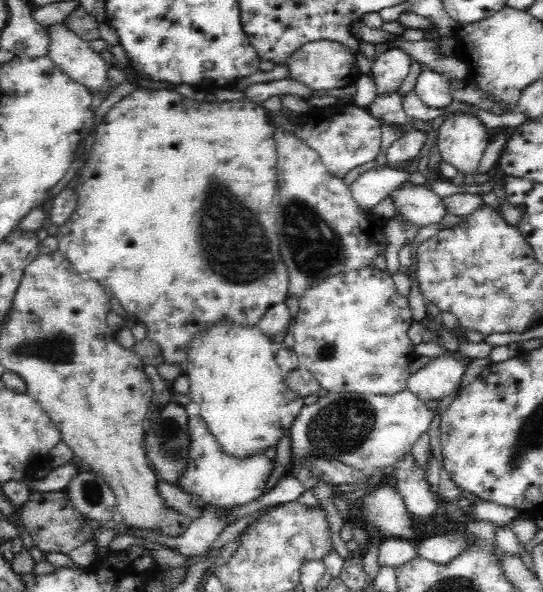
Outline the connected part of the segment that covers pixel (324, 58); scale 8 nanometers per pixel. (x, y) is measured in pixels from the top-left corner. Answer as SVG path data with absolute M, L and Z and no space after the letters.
M319 40L306 43L285 62L290 68L290 79L304 84L312 91L330 90L350 86L362 75L356 66L355 52L339 42Z

